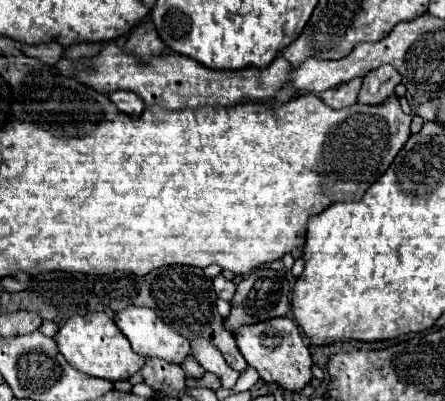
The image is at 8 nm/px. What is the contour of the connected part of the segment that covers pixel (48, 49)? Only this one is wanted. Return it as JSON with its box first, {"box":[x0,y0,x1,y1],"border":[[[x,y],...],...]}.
{"box":[21,42,63,64],"border":[[[49,42],[49,44],[37,44],[37,46],[21,46],[23,54],[39,58],[45,64],[57,64],[57,60],[63,56],[63,46],[57,42]]]}

